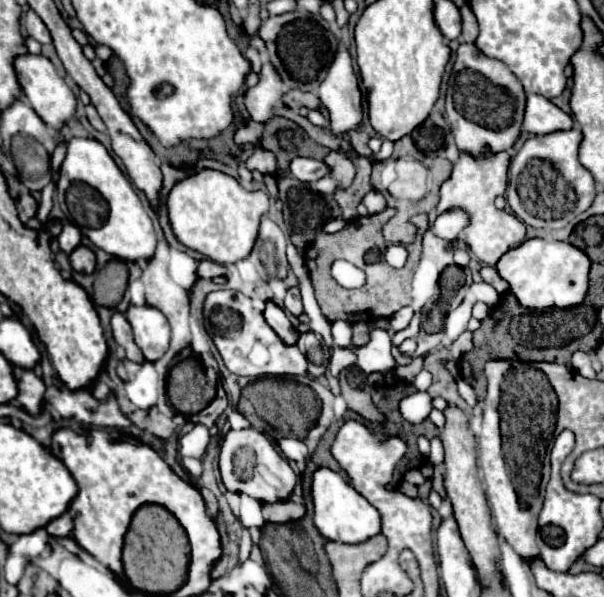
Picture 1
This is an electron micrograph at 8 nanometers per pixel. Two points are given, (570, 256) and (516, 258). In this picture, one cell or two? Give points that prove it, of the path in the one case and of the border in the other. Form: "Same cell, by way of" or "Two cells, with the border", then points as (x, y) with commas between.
Same cell, by way of (544, 258)

